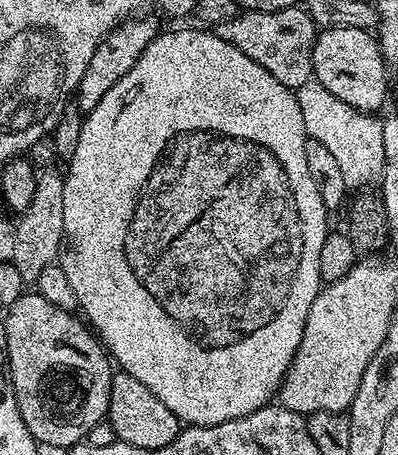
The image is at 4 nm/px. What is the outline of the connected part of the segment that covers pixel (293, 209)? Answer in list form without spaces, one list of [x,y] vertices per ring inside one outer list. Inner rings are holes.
[[[207,28],[199,29],[203,30],[171,30],[168,34],[156,33],[153,41],[145,48],[145,52],[141,52],[137,64],[133,64],[133,68],[129,68],[129,72],[125,72],[125,76],[121,76],[121,80],[117,80],[117,84],[113,84],[113,88],[109,88],[109,92],[105,92],[101,104],[97,104],[97,108],[93,108],[84,117],[81,140],[77,140],[75,154],[69,160],[68,166],[71,167],[65,170],[63,181],[65,249],[61,254],[61,265],[66,279],[72,282],[73,292],[78,295],[78,309],[83,310],[82,317],[86,319],[90,329],[103,343],[108,355],[113,359],[114,365],[122,373],[137,376],[137,380],[141,380],[141,384],[145,384],[145,388],[149,388],[149,392],[153,392],[153,396],[157,396],[157,400],[161,400],[161,404],[165,404],[165,408],[169,408],[169,412],[178,416],[180,423],[187,426],[216,426],[225,424],[229,420],[237,420],[241,416],[249,416],[260,410],[262,406],[268,405],[278,395],[279,385],[282,384],[289,364],[301,344],[309,308],[313,308],[313,300],[319,295],[321,289],[317,260],[321,257],[321,244],[325,244],[329,233],[329,227],[327,227],[329,211],[321,200],[321,192],[317,192],[317,184],[313,184],[313,176],[309,176],[309,164],[305,160],[307,129],[305,120],[301,120],[301,104],[296,91],[285,88],[285,84],[281,84],[281,80],[273,80],[273,76],[268,70],[261,68],[261,64],[253,64],[253,60],[249,60],[249,56],[245,56],[245,52],[237,52],[237,48],[233,48],[233,44],[221,40],[219,33]]]

